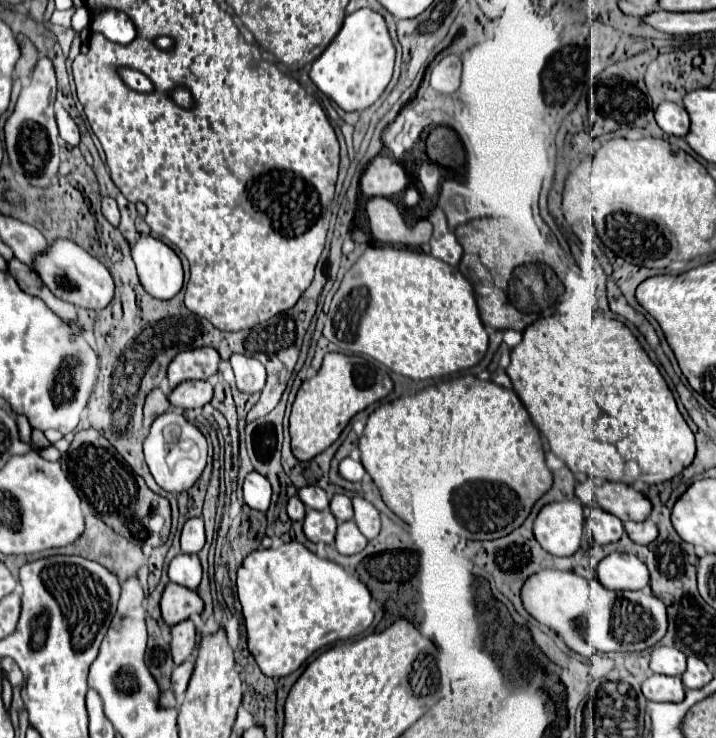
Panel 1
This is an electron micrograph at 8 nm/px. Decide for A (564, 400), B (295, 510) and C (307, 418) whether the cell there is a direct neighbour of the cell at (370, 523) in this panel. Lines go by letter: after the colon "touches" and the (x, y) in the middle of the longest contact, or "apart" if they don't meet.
A: apart
B: apart
C: apart

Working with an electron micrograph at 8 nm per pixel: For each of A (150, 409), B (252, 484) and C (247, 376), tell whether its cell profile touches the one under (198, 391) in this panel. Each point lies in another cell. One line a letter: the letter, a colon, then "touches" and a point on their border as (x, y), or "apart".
A: touches (169, 401)
B: apart
C: apart

